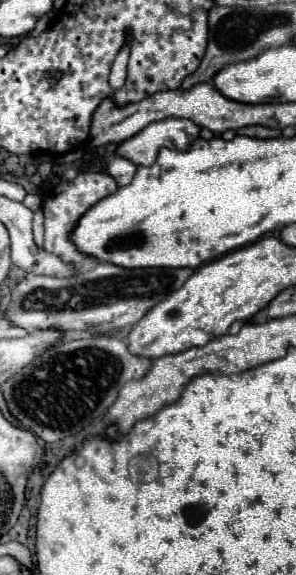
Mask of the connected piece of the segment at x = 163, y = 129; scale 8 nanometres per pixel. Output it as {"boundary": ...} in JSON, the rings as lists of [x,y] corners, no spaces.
{"boundary":[[[188,119],[156,121],[144,127],[138,135],[120,143],[116,155],[136,165],[152,165],[160,147],[188,149],[188,145],[198,137],[198,131],[200,127]]]}

